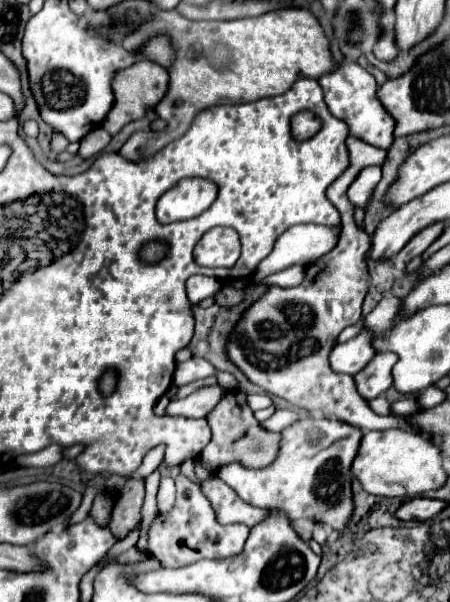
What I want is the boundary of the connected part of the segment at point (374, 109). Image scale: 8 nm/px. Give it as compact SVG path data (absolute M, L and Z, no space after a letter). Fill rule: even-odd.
M342 60L340 68L336 72L322 76L318 82L322 86L328 110L332 112L332 116L336 116L338 120L348 124L352 136L356 136L364 142L372 142L372 146L380 146L384 150L388 150L392 146L396 120L392 118L392 114L388 114L388 110L378 100L378 96L376 96L378 84L372 74L368 74L364 68L360 68L354 60Z

